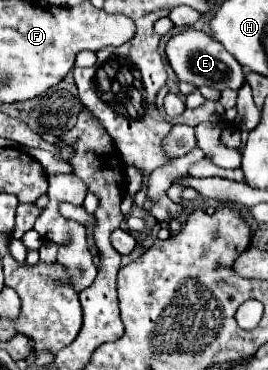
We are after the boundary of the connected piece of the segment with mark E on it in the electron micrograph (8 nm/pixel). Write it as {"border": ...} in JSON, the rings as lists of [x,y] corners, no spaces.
{"border":[[[184,29],[182,33],[174,35],[166,43],[166,55],[168,55],[168,61],[174,69],[174,73],[178,75],[178,79],[188,81],[196,87],[206,85],[206,87],[212,87],[218,91],[224,91],[228,87],[228,89],[238,91],[246,83],[246,75],[244,75],[242,65],[218,41],[214,41],[204,31]]]}

